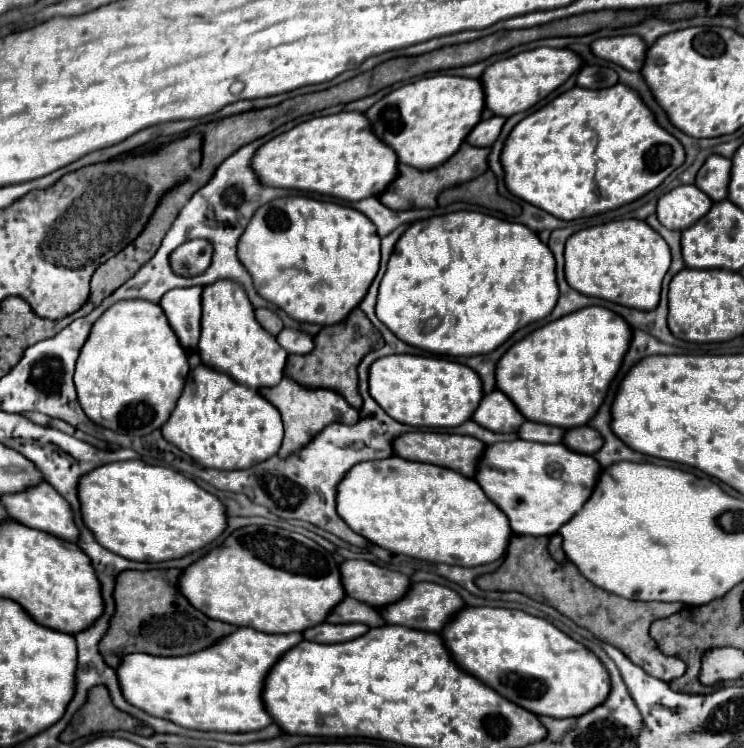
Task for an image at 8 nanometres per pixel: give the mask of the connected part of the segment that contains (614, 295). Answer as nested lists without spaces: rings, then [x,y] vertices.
[[[635,218],[579,230],[565,242],[565,276],[571,288],[637,310],[653,310],[659,304],[661,282],[669,266],[667,242],[647,222]]]

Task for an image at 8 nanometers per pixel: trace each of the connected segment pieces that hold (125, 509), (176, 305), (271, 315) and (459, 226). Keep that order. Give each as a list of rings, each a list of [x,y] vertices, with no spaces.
[[[127,460],[127,462],[109,462],[93,472],[87,472],[77,482],[77,494],[81,504],[83,524],[95,534],[95,540],[123,558],[131,558],[137,562],[163,562],[181,558],[193,550],[199,550],[213,542],[225,530],[225,506],[209,492],[199,488],[193,480],[183,474],[163,468],[151,466],[143,460]]]
[[[175,288],[167,292],[159,304],[165,310],[181,346],[189,352],[197,350],[201,334],[201,288]]]
[[[267,308],[255,310],[255,318],[257,318],[257,322],[259,322],[269,334],[273,334],[273,336],[277,336],[277,334],[283,330],[283,322],[279,320],[279,316],[277,316],[275,312],[267,310]]]
[[[451,212],[415,222],[397,240],[379,286],[377,318],[411,346],[435,354],[477,356],[493,352],[519,328],[549,316],[557,298],[555,258],[535,232],[523,224],[505,222],[481,212]]]

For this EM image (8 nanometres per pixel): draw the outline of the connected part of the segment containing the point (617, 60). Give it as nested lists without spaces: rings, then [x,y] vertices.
[[[611,36],[591,42],[591,52],[607,62],[637,72],[643,66],[647,44],[639,36]]]

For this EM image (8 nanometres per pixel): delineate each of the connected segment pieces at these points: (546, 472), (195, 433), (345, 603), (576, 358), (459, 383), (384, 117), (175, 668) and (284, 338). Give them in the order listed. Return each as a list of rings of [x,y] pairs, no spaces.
[[[527,440],[497,442],[487,446],[483,468],[475,476],[485,494],[507,514],[515,534],[553,536],[591,498],[601,464],[587,454],[569,450],[565,444],[539,444]]]
[[[201,364],[189,372],[185,390],[161,432],[167,442],[175,444],[203,468],[247,470],[279,452],[283,422],[279,410],[267,404],[259,392]]]
[[[343,598],[327,616],[327,622],[331,624],[347,624],[347,622],[363,622],[369,626],[383,626],[385,620],[379,620],[375,616],[375,608],[353,600],[353,598]]]
[[[587,306],[513,344],[497,364],[497,388],[511,396],[527,420],[565,430],[585,426],[601,408],[629,342],[631,328],[619,314]]]
[[[395,354],[375,360],[369,368],[369,392],[391,418],[415,428],[461,426],[471,420],[475,408],[483,400],[481,378],[469,366],[411,354]]]
[[[437,74],[391,90],[365,112],[365,118],[379,140],[395,150],[401,164],[431,170],[457,152],[465,136],[479,122],[481,112],[483,90],[479,88],[479,80]]]
[[[237,628],[227,638],[215,642],[211,648],[199,650],[195,654],[187,656],[151,656],[151,654],[129,654],[121,660],[117,668],[119,686],[123,692],[123,698],[137,706],[139,710],[175,722],[183,728],[193,730],[217,730],[217,732],[249,732],[249,730],[261,730],[273,720],[263,708],[261,690],[263,680],[271,666],[297,642],[303,640],[301,632],[291,634],[265,634],[255,628]]]
[[[285,328],[277,336],[277,342],[285,348],[287,354],[307,354],[307,352],[313,350],[311,336],[303,334],[303,332],[297,332],[297,330],[289,330],[289,328]]]

